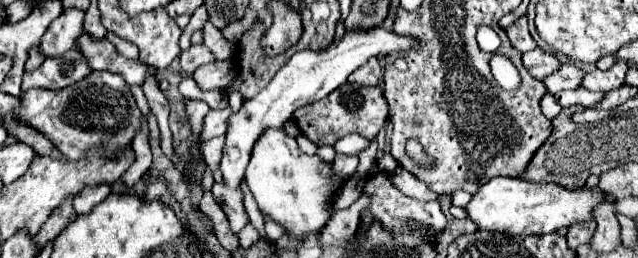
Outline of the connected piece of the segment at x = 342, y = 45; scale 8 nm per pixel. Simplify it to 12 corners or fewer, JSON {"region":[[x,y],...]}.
{"region":[[345,30],[325,50],[295,52],[227,120],[213,196],[233,232],[249,220],[243,180],[263,130],[347,82],[371,56],[413,38]]}

